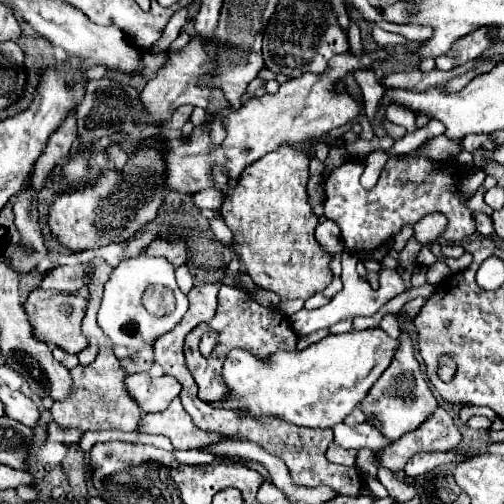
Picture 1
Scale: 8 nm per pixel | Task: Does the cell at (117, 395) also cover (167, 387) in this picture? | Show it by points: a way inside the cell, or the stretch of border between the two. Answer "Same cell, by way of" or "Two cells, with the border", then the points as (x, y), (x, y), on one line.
Two cells, with the border (126, 375), (123, 380), (125, 390), (127, 390), (128, 395), (131, 396), (133, 400), (135, 400), (137, 406), (139, 406), (140, 411), (142, 413)

